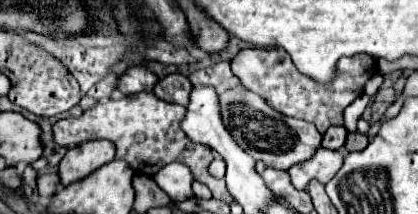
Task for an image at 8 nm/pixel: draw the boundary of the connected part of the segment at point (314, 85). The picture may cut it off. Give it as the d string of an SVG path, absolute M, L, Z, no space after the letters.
M247 48L247 50L241 50L231 60L231 70L247 90L259 94L273 110L277 110L285 116L313 122L317 126L317 130L323 134L331 124L343 126L343 110L355 98L359 98L363 94L365 82L375 72L375 60L367 54L355 54L349 58L341 58L333 82L319 84L313 78L307 78L305 74L297 72L295 64L291 62L289 54L283 48L269 48L269 50Z

